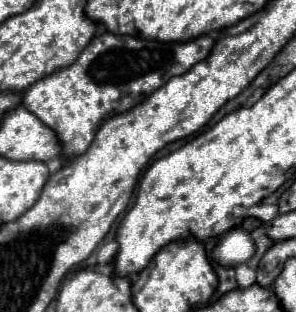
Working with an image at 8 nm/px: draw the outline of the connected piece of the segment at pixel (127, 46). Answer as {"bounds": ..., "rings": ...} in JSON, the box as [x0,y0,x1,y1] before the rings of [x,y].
{"bounds":[23,32,213,158],"rings":[[[101,32],[71,66],[37,80],[23,94],[23,106],[57,132],[65,158],[75,158],[73,154],[83,154],[89,148],[103,118],[131,110],[163,86],[167,78],[185,74],[195,62],[207,58],[213,42],[211,36],[199,36],[189,42],[155,42]]]}

